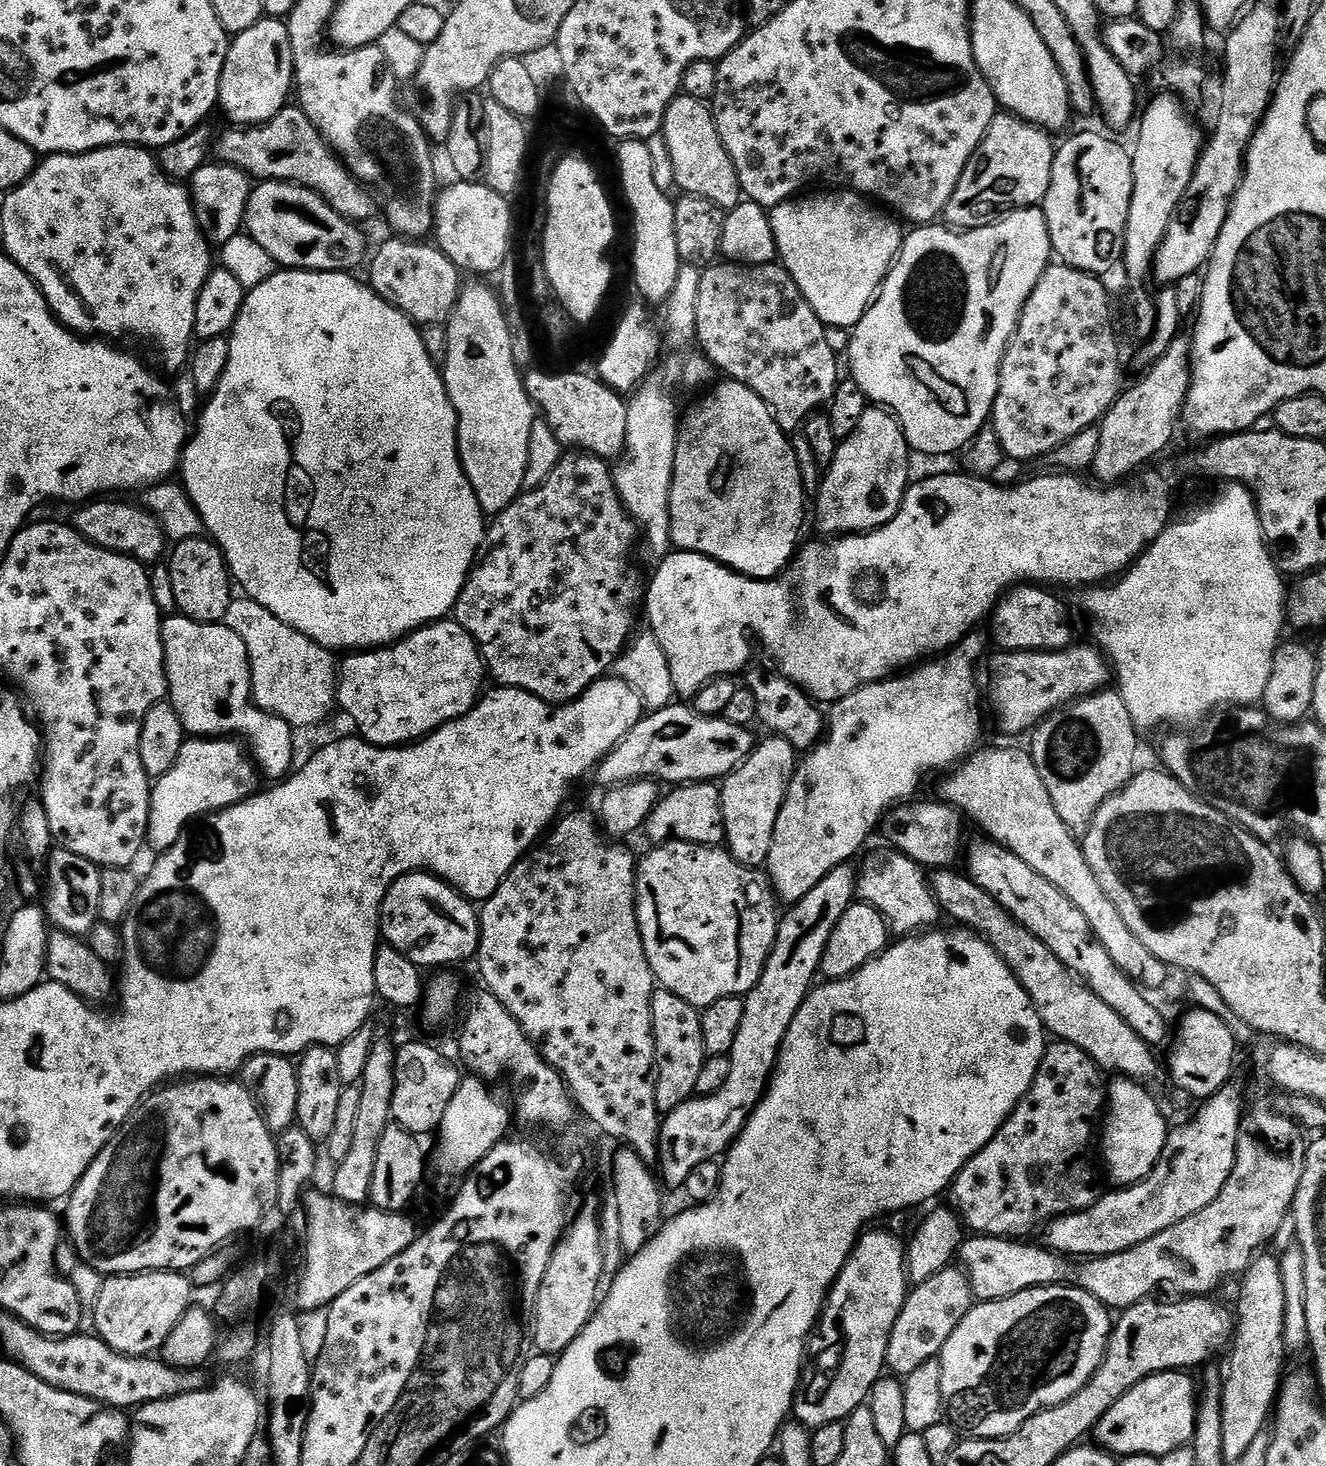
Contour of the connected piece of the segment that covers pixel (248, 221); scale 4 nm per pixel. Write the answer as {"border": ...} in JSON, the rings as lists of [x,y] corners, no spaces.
{"border":[[[261,180],[255,185],[248,199],[248,205],[246,206],[246,214],[244,215],[244,228],[247,235],[254,238],[254,242],[258,242],[258,246],[262,246],[262,250],[266,250],[266,254],[270,254],[270,258],[275,260],[277,265],[284,270],[303,270],[306,272],[347,272],[349,274],[355,273],[356,267],[365,260],[369,255],[368,244],[364,241],[364,236],[359,232],[357,225],[353,221],[342,218],[338,214],[338,210],[334,210],[334,206],[330,206],[324,201],[319,194],[314,190],[310,190],[306,186],[301,184],[291,184],[290,182],[282,182],[281,180]]]}

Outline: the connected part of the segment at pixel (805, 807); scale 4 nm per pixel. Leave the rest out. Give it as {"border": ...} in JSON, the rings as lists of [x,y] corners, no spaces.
{"border":[[[976,635],[965,636],[955,648],[948,649],[947,652],[931,662],[921,663],[903,674],[893,675],[891,678],[880,680],[876,684],[862,686],[831,705],[826,716],[826,731],[820,743],[803,753],[802,759],[797,763],[792,779],[788,782],[788,792],[784,796],[782,810],[774,822],[774,838],[770,842],[766,873],[768,879],[771,880],[773,891],[783,903],[785,900],[785,905],[791,906],[797,904],[802,898],[806,898],[806,894],[810,894],[810,890],[814,890],[814,886],[818,886],[818,882],[822,882],[822,878],[826,878],[826,874],[830,874],[830,870],[834,870],[840,864],[849,863],[853,859],[851,856],[858,855],[860,847],[867,842],[868,835],[872,831],[874,833],[877,831],[880,821],[884,819],[885,812],[890,811],[897,804],[911,801],[915,797],[912,795],[919,790],[920,783],[923,782],[927,772],[941,771],[940,773],[943,773],[959,764],[960,761],[968,759],[973,752],[981,747],[980,708],[976,703],[982,700],[982,696],[981,693],[980,696],[976,693],[976,663],[979,662],[980,655],[984,652],[984,640]]]}

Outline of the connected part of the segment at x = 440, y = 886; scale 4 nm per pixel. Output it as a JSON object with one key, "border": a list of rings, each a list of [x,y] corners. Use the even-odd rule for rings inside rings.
{"border":[[[426,871],[408,872],[389,886],[380,907],[380,935],[383,943],[400,951],[410,963],[421,970],[444,970],[447,964],[460,964],[477,955],[480,950],[480,918],[473,901],[451,888],[439,876]]]}

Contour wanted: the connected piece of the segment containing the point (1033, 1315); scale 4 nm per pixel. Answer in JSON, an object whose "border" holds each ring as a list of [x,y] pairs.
{"border":[[[1075,1286],[1031,1288],[1025,1292],[1014,1294],[1010,1298],[986,1300],[977,1303],[966,1314],[966,1318],[962,1318],[962,1322],[958,1322],[958,1330],[954,1330],[954,1334],[950,1334],[946,1346],[940,1351],[938,1357],[942,1366],[942,1398],[944,1399],[947,1419],[957,1433],[963,1434],[968,1438],[997,1440],[1003,1436],[1014,1434],[1034,1414],[1038,1414],[1050,1406],[1058,1406],[1062,1402],[1066,1402],[1066,1398],[1074,1398],[1074,1394],[1078,1394],[1078,1390],[1082,1390],[1082,1386],[1100,1368],[1104,1351],[1108,1348],[1108,1335],[1112,1333],[1113,1323],[1113,1313],[1104,1307],[1104,1303],[1101,1300],[1094,1298],[1086,1290]]]}

